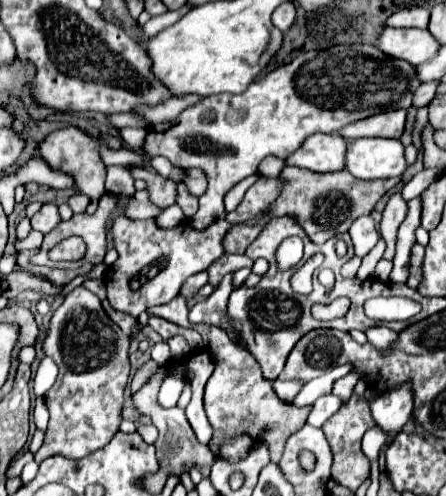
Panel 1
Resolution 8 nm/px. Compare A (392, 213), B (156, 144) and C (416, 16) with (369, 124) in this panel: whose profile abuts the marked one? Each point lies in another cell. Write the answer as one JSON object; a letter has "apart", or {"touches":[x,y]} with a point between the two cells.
{"A":"apart","B":{"touches":[372,116]},"C":"apart"}

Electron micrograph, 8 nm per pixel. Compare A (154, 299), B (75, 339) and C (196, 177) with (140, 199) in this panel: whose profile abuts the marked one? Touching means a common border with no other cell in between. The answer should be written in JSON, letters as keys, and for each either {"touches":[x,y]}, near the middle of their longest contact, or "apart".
{"A":{"touches":[137,219]},"B":"apart","C":"apart"}

